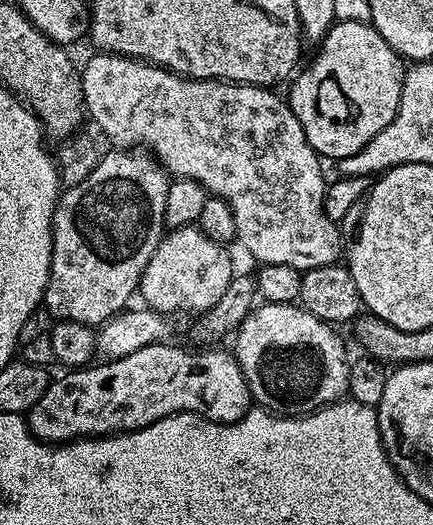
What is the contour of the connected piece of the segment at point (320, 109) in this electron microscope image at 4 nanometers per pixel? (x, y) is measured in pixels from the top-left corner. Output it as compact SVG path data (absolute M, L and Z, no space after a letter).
M336 20L331 30L323 36L318 49L319 54L312 59L311 65L304 64L294 74L290 82L289 104L293 115L297 115L301 123L301 131L305 131L305 139L309 139L309 147L313 147L320 158L332 157L332 162L338 163L346 156L361 151L397 115L405 61L393 51L393 47L389 47L389 43L385 43L385 39L381 39L375 26L365 21Z

